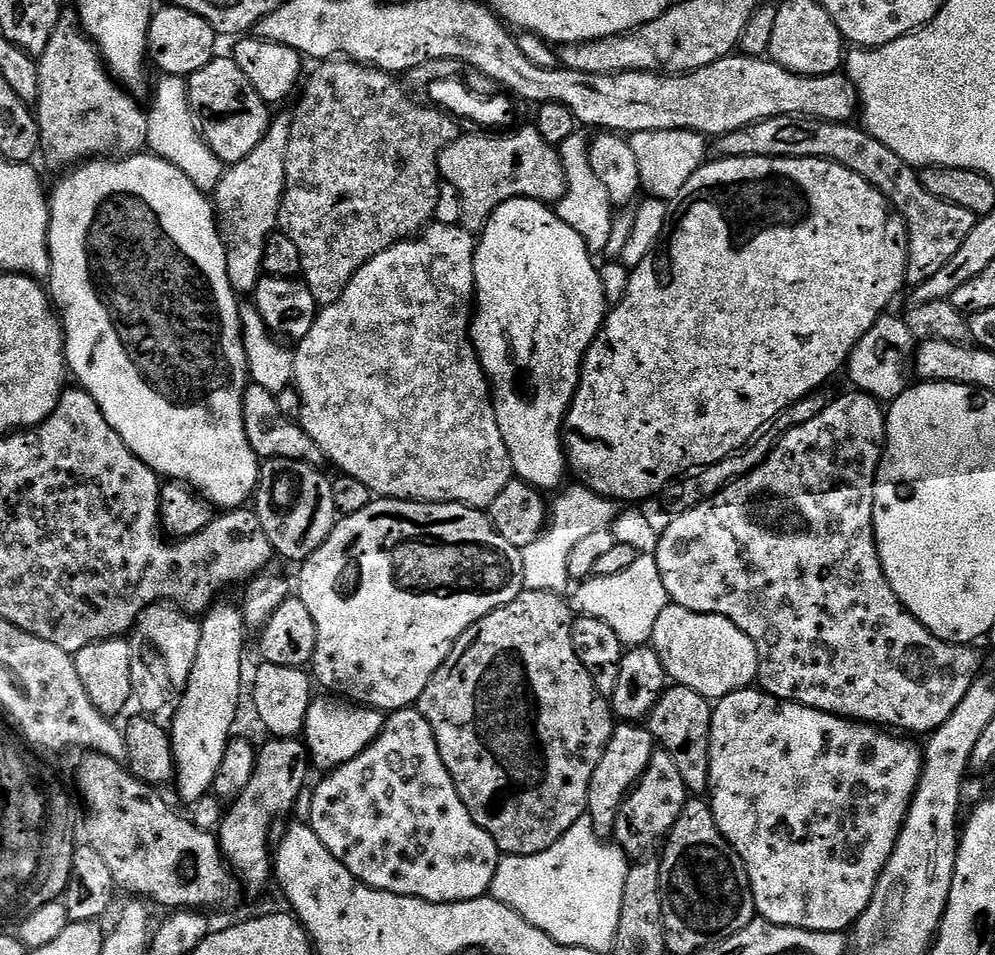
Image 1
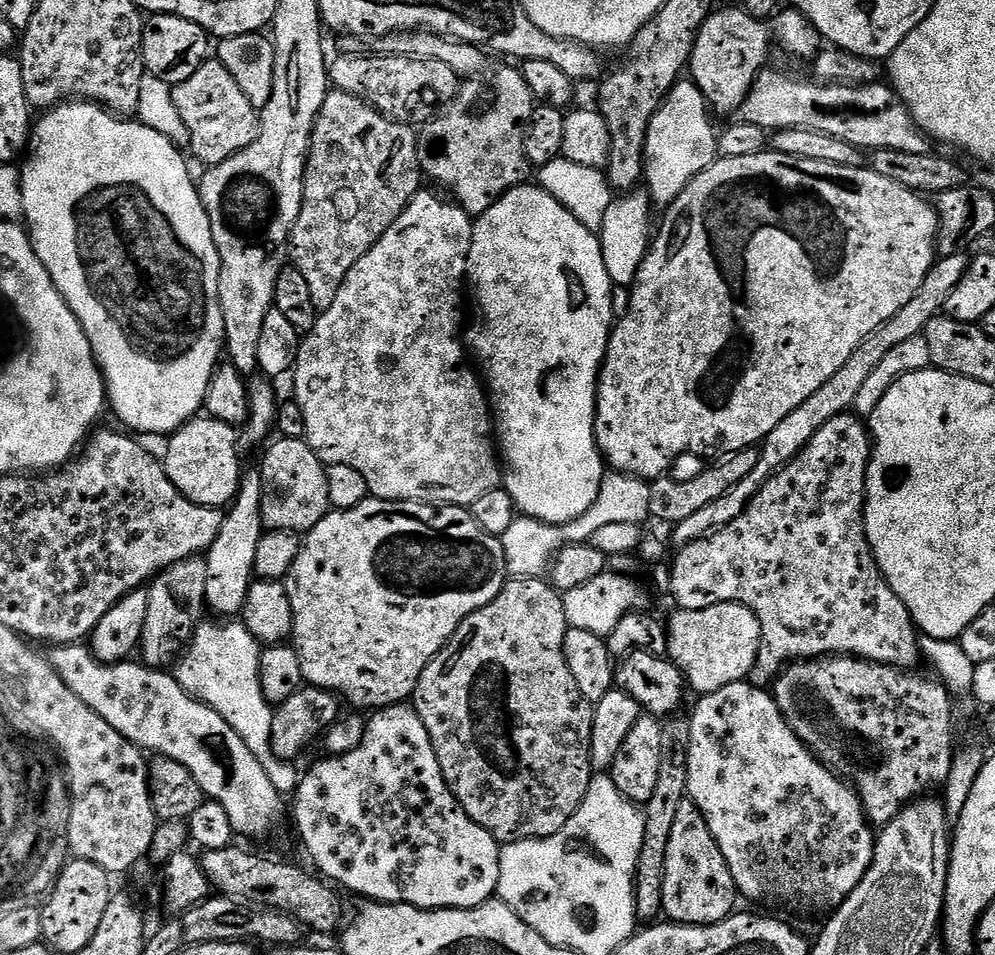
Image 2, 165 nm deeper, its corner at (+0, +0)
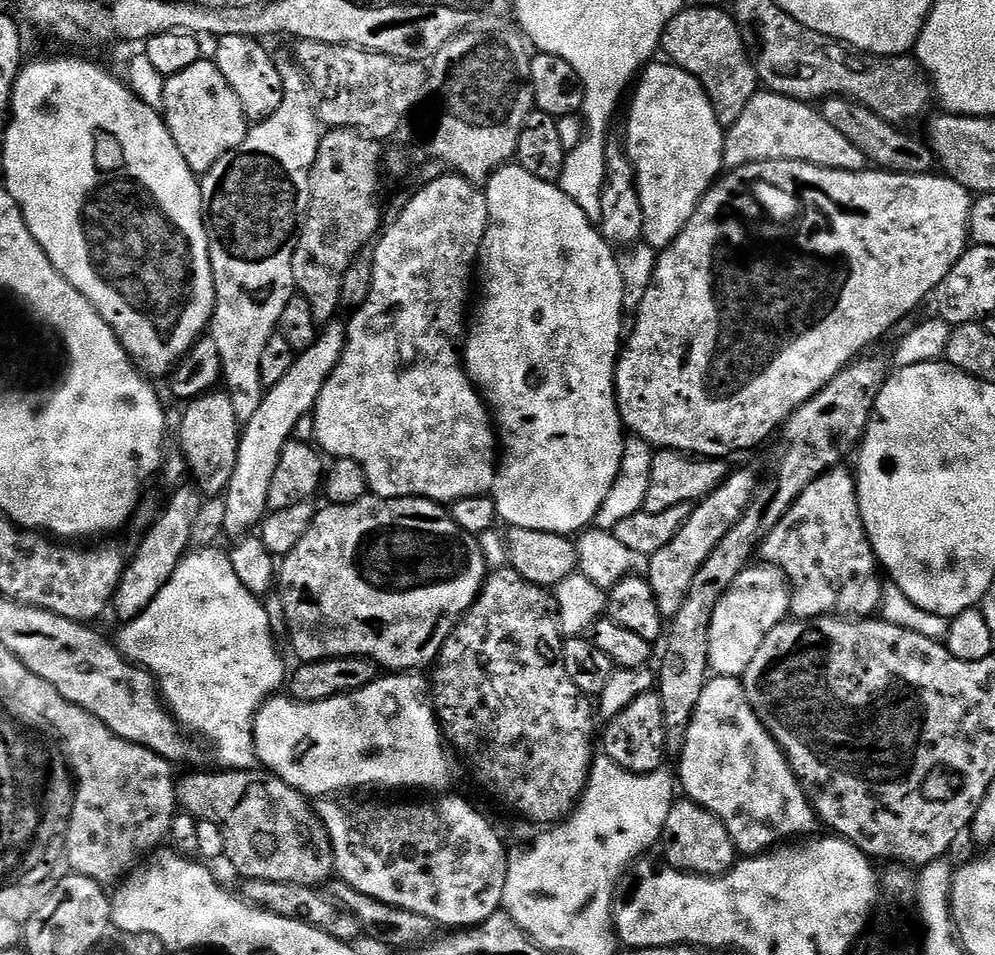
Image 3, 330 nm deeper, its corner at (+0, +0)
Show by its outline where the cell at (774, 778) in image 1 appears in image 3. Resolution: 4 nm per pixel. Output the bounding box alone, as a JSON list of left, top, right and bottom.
[678,675,818,857]

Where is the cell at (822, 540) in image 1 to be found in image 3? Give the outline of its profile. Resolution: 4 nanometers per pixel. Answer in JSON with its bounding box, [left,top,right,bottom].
[758,466,882,618]

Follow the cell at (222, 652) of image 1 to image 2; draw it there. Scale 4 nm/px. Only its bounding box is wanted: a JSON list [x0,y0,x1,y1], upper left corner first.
[205,471,265,618]

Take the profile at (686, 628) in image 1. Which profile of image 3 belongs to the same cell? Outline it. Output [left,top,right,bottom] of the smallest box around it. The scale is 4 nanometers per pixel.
[708,562,791,677]

